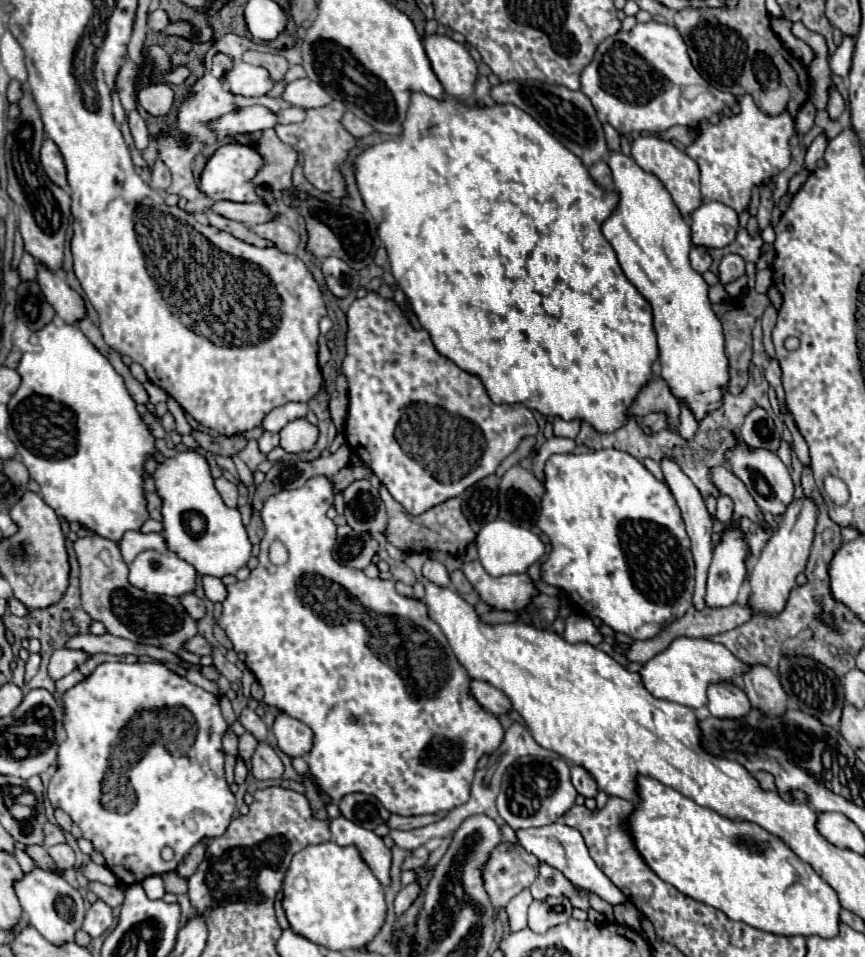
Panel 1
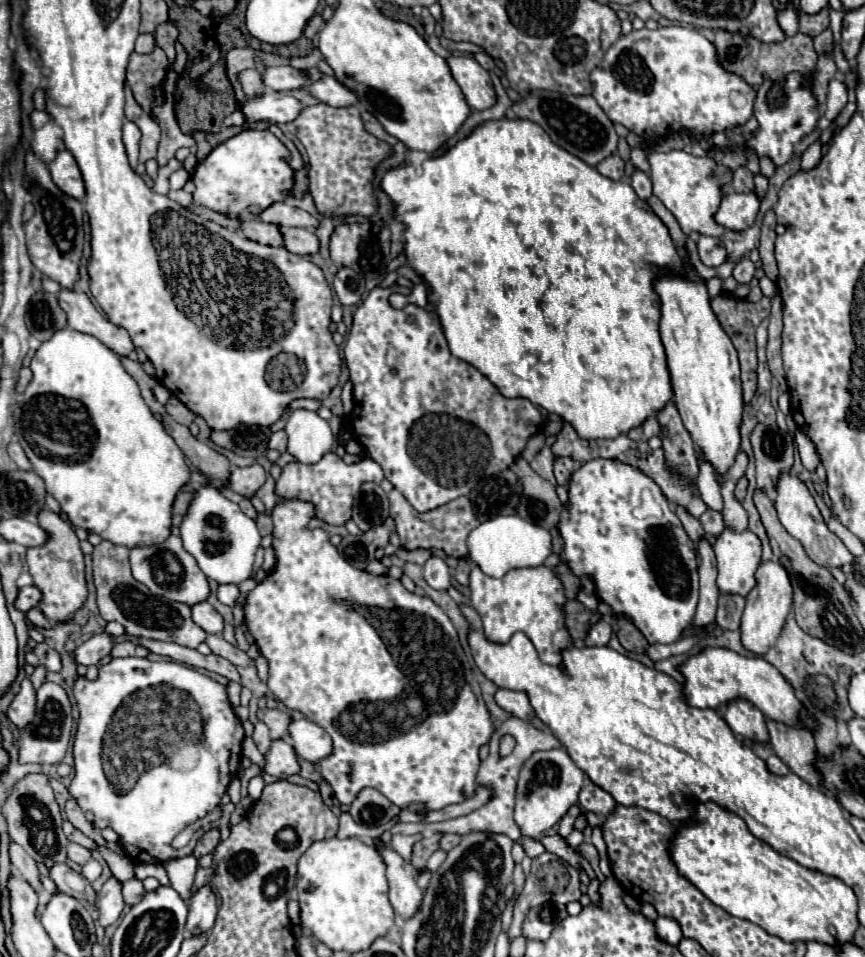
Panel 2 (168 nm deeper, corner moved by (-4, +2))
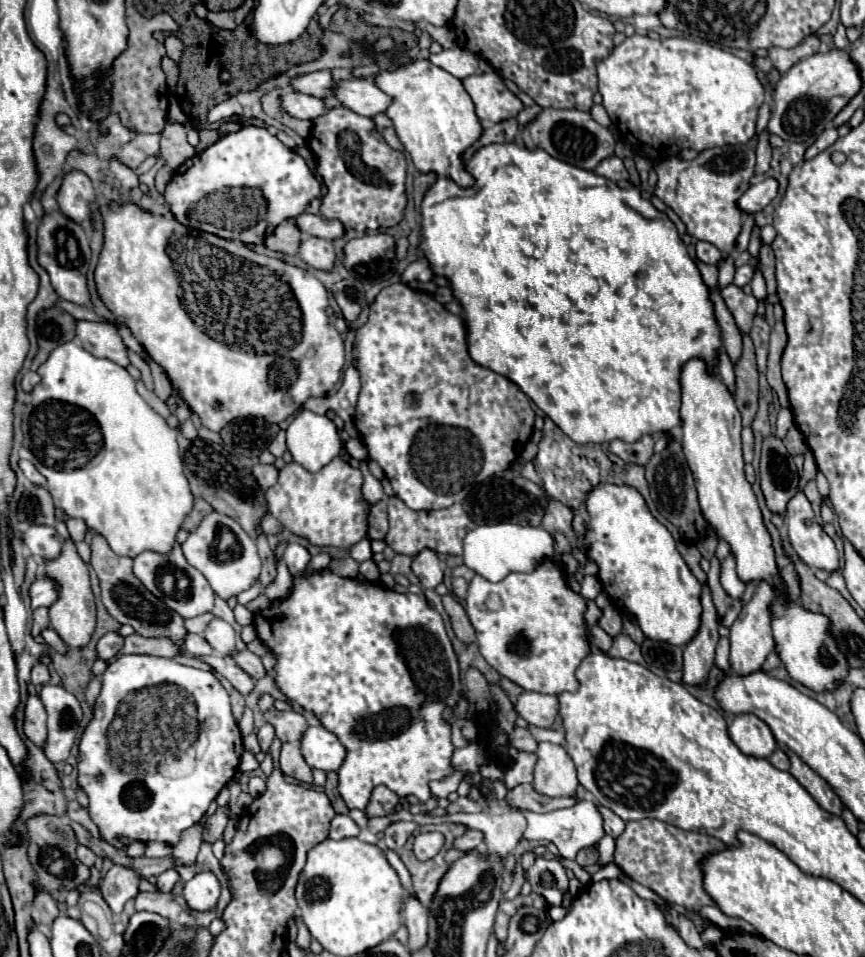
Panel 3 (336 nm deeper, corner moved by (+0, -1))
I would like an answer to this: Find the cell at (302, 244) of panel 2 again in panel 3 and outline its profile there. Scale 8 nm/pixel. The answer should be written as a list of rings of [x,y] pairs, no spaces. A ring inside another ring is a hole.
[[[319,237],[303,239],[303,243],[299,247],[299,255],[313,269],[331,271],[333,265],[335,265],[333,243],[331,241],[325,241],[325,239],[319,239]]]

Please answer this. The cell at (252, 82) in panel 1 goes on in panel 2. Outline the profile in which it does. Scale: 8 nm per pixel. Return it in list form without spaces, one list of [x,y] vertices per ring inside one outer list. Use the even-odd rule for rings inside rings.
[[[269,66],[269,68],[263,68],[261,72],[261,78],[263,78],[263,84],[267,90],[295,90],[295,88],[301,88],[307,80],[305,72],[301,70],[295,70],[291,66]]]

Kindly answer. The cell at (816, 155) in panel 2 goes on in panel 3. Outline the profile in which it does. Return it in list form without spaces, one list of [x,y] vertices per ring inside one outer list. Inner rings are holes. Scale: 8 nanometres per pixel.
[[[829,127],[809,149],[807,149],[807,153],[805,153],[805,159],[813,159],[815,155],[819,155],[821,151],[825,151],[827,147],[831,147],[835,141],[839,139],[839,135],[837,135],[837,129],[835,127]]]

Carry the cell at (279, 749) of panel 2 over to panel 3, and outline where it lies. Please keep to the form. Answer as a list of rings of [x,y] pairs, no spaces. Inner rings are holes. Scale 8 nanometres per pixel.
[[[283,743],[281,749],[281,771],[285,775],[291,775],[299,779],[301,783],[313,783],[313,773],[311,767],[305,763],[303,753],[297,743]]]

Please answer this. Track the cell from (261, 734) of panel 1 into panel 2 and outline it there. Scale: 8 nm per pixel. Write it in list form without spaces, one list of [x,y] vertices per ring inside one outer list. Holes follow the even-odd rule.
[[[265,708],[265,710],[257,710],[257,718],[267,724],[273,740],[287,736],[287,724],[289,724],[291,720],[289,720],[289,716],[287,716],[285,712]]]

